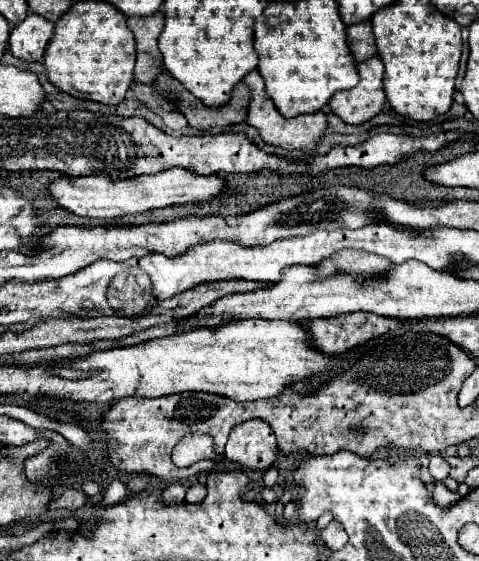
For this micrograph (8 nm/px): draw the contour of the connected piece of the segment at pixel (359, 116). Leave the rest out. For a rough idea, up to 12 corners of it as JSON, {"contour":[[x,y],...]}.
{"contour":[[378,56],[358,64],[360,82],[330,108],[346,124],[380,114],[386,94]]}

